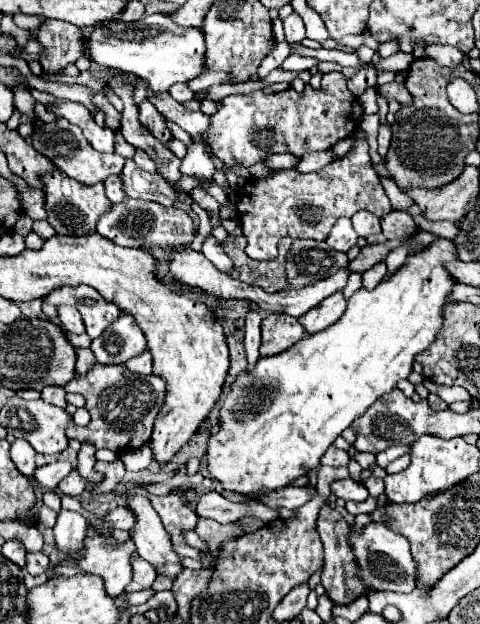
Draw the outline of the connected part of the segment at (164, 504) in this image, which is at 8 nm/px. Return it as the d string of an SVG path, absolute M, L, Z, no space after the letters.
M169 493L165 497L153 495L151 497L151 505L161 515L161 521L165 525L165 529L169 529L169 533L173 537L173 547L177 549L177 553L181 557L199 559L199 549L189 547L185 543L185 539L181 537L181 531L189 531L197 523L197 513L183 499L183 495L177 495L177 493Z

